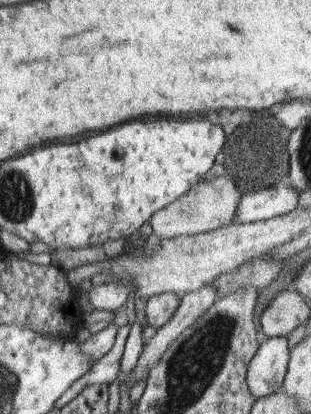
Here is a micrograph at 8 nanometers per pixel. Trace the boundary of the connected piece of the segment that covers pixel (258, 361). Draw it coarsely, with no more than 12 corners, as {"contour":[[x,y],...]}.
{"contour":[[287,336],[259,345],[247,371],[251,394],[282,391]]}

